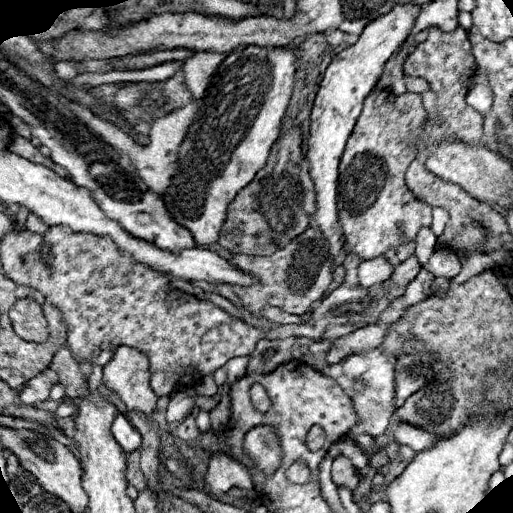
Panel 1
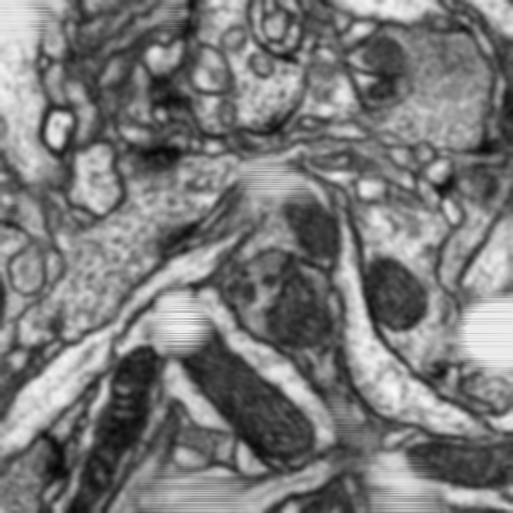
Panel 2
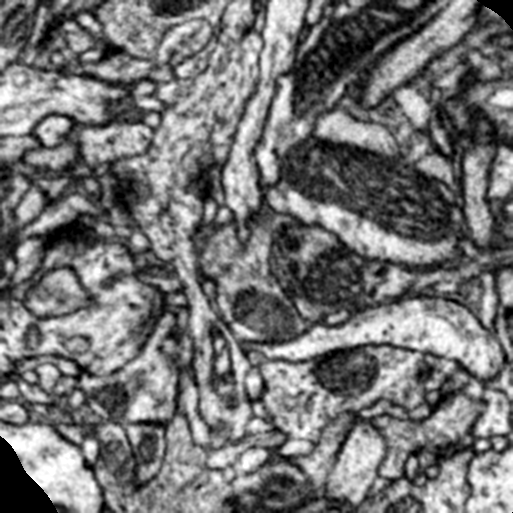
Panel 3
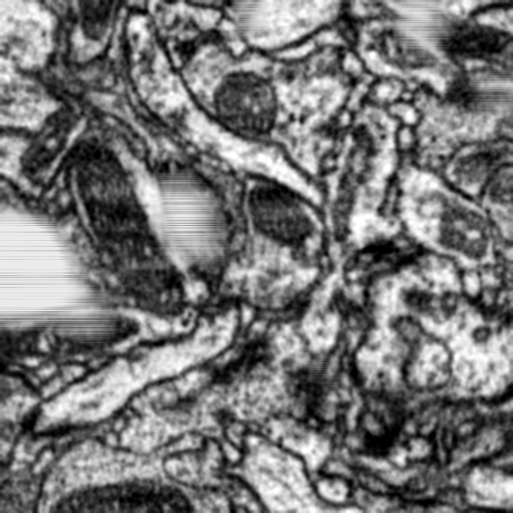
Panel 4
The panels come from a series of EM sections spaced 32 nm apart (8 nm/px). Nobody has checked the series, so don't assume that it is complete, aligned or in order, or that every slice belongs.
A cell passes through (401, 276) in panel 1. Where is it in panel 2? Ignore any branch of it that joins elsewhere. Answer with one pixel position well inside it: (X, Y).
(405, 179)

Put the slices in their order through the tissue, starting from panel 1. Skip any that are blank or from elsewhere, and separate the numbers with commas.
1, 2, 3, 4

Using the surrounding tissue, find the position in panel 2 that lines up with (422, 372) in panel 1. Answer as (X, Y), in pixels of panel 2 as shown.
(381, 88)

